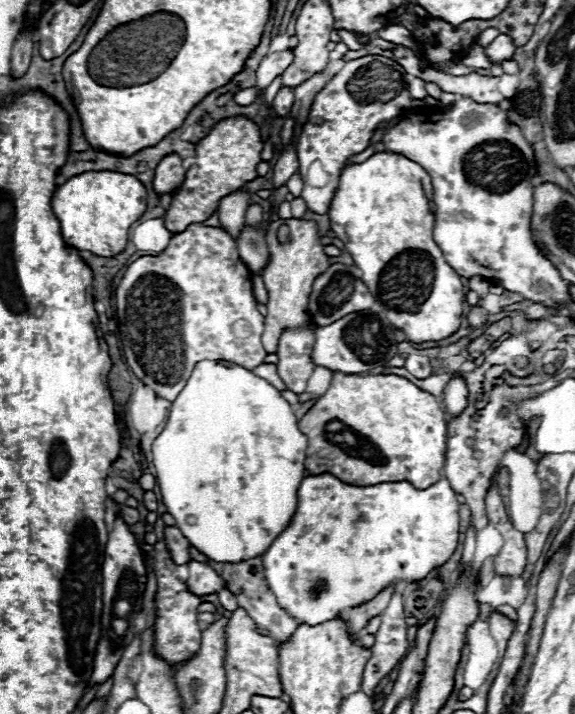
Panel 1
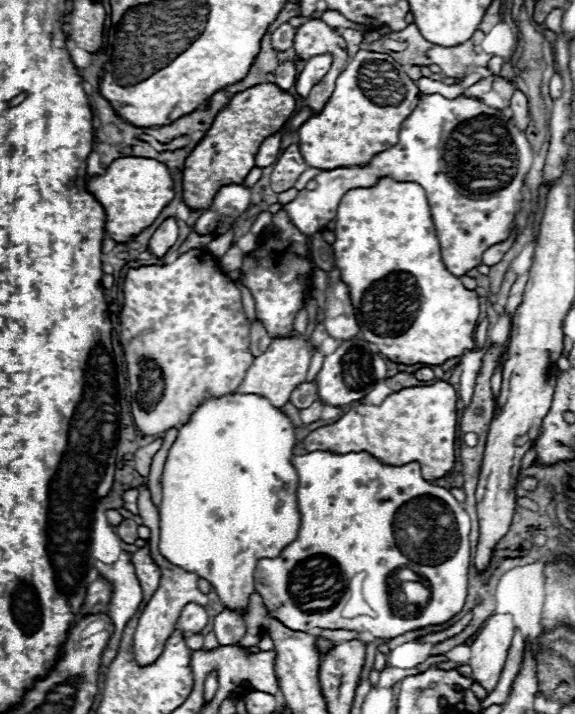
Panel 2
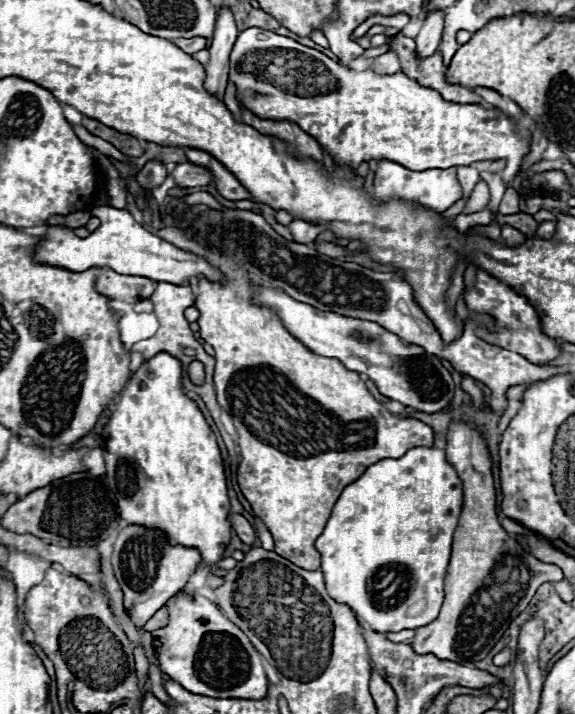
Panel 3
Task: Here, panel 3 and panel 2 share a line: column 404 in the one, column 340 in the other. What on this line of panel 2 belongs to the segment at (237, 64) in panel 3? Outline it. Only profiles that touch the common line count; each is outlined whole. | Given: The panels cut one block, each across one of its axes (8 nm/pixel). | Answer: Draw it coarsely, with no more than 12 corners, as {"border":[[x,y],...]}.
{"border":[[356,52],[298,130],[304,162],[366,166],[398,142],[418,84]]}

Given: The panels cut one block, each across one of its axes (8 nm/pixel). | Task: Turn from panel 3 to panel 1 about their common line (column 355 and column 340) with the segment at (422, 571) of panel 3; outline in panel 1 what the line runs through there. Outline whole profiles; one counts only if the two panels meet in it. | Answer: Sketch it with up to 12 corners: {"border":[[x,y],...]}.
{"border":[[306,476],[266,580],[310,626],[454,554],[446,478]]}

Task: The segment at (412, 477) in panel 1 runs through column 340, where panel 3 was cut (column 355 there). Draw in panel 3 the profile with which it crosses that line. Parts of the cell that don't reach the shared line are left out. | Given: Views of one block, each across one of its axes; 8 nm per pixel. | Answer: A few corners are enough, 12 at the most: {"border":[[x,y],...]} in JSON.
{"border":[[198,282],[238,484],[276,554],[314,548],[342,490],[434,446],[356,372],[226,284]]}

